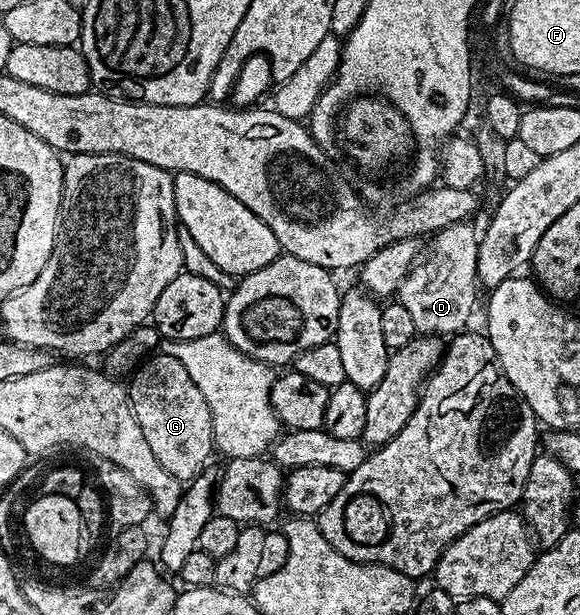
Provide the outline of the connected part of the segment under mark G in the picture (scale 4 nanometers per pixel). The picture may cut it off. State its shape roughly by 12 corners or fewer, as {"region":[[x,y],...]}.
{"region":[[161,352],[128,378],[160,468],[193,482],[215,449],[188,368]]}

